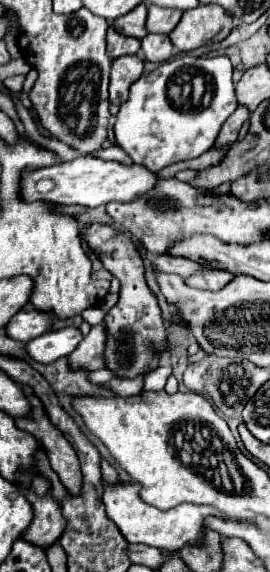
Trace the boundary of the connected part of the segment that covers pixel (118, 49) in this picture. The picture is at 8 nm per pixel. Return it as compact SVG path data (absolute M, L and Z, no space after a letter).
M109 24L107 30L107 54L111 60L125 56L125 54L137 54L141 50L141 40L131 38L131 36L123 36L119 34L113 24Z

